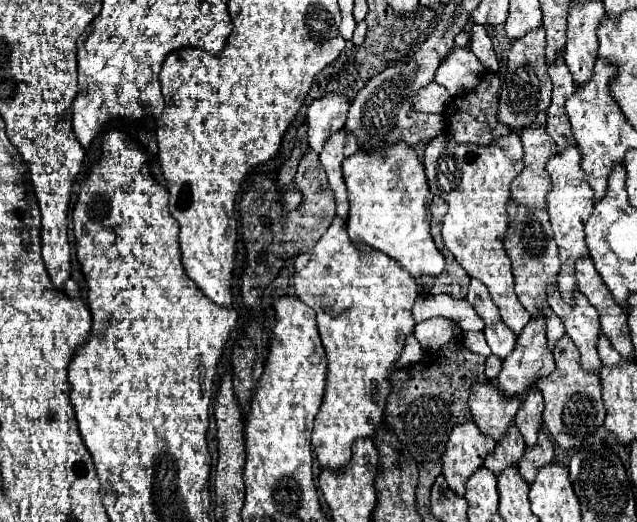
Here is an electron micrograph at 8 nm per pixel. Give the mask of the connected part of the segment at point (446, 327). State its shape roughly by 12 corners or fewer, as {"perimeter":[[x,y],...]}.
{"perimeter":[[447,317],[415,325],[415,339],[425,351],[451,343],[461,333]]}

